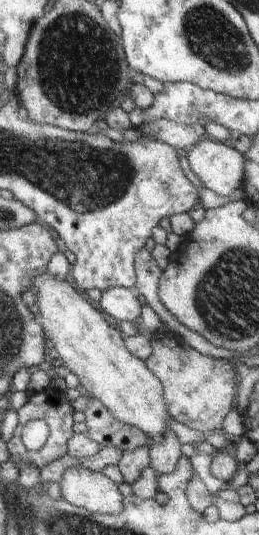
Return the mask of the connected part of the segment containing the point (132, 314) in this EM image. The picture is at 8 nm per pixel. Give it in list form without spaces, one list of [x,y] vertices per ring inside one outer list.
[[[111,287],[101,293],[100,308],[115,320],[136,322],[143,305],[143,293],[135,288]]]

